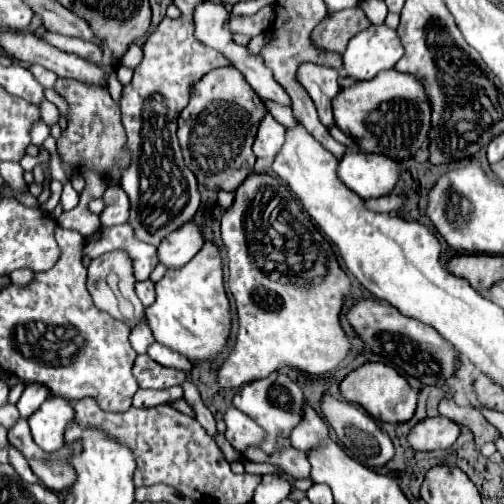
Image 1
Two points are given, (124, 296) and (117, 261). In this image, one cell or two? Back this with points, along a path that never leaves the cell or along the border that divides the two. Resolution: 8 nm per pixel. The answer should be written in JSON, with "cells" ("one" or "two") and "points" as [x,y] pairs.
{"cells":"one","points":[[126,279]]}

